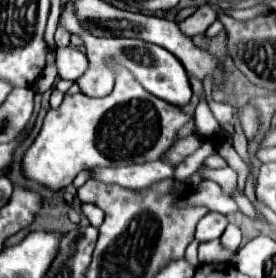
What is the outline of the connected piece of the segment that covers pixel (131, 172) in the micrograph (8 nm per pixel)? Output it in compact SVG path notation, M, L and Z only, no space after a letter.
M163 159L157 161L149 161L143 165L129 165L129 167L115 167L115 169L95 169L95 177L97 181L105 181L105 183L117 183L117 185L125 185L131 189L141 189L141 187L149 187L151 183L157 183L161 179L173 179L175 167L169 165Z

